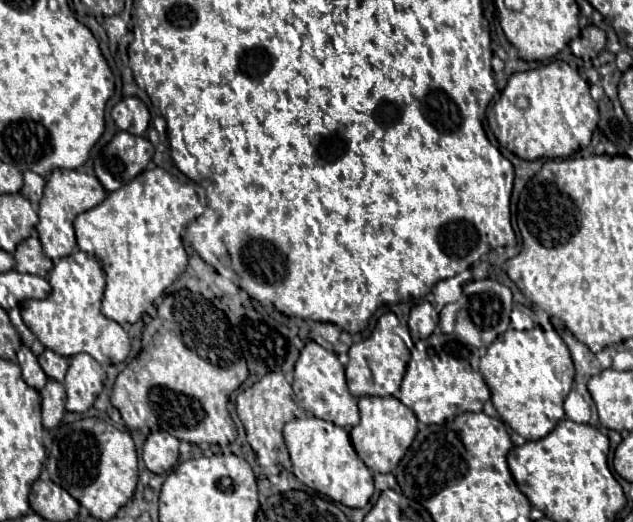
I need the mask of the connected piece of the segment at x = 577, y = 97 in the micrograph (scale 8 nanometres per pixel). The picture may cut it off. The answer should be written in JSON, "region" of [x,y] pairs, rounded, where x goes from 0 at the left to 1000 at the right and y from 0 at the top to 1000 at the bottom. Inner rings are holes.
{"region":[[[870,117],[842,136],[810,140],[788,186],[769,224],[773,245],[785,264],[787,285],[793,297],[798,289],[804,289],[829,308],[886,305],[908,297],[912,289],[930,278],[937,247],[946,234],[945,203],[930,182],[927,155],[918,151],[918,144],[908,132],[902,132],[893,117]]]}

